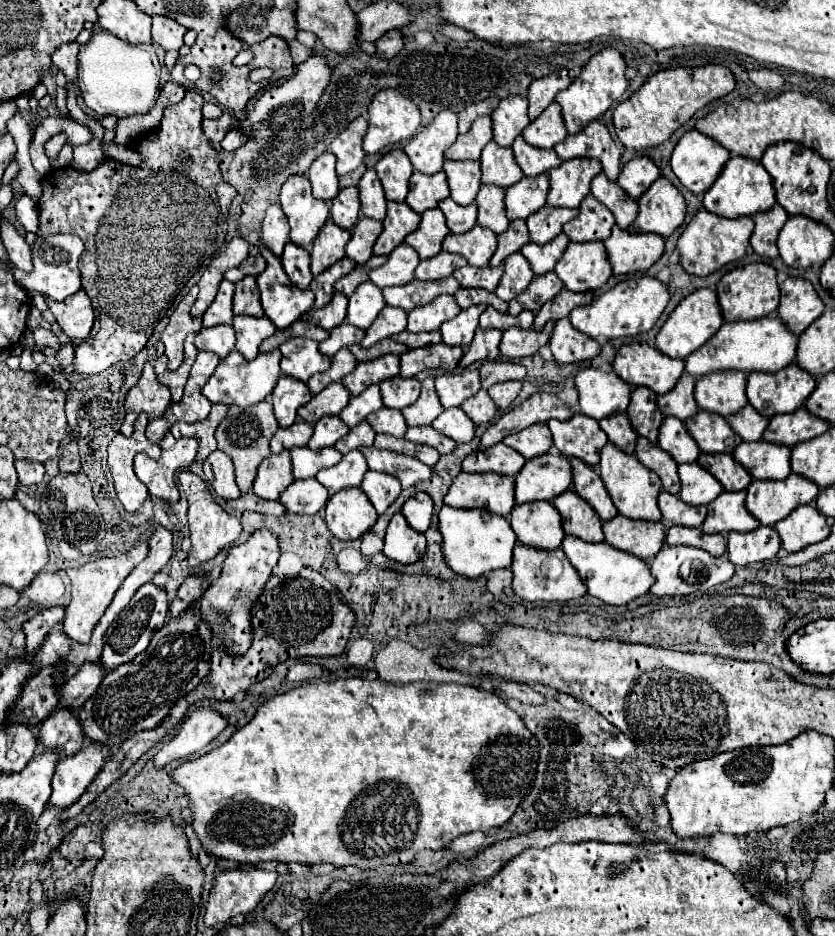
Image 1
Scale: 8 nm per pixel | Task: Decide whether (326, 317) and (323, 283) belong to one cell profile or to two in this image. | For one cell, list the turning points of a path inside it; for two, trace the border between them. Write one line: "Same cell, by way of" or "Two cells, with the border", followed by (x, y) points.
Two cells, with the border (313, 309), (320, 309), (326, 306), (326, 304), (329, 304), (332, 301), (335, 292)

